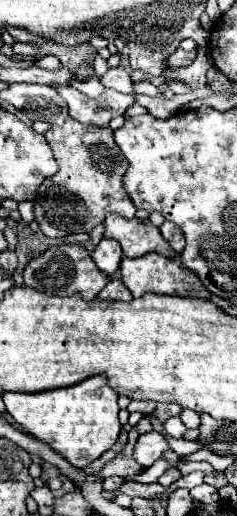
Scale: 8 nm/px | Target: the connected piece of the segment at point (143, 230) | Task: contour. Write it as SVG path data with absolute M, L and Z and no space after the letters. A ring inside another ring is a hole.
M107 215L103 227L105 227L103 237L119 241L123 255L127 257L141 257L149 251L175 257L175 251L161 237L159 229L151 225L147 219L137 219L137 217L123 219L121 215Z

